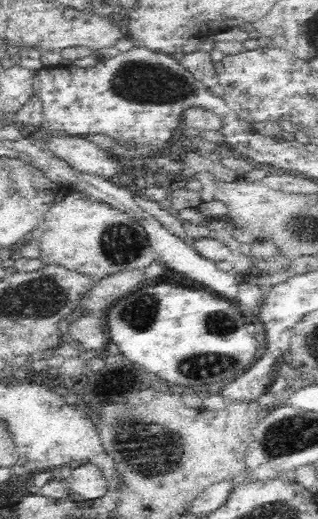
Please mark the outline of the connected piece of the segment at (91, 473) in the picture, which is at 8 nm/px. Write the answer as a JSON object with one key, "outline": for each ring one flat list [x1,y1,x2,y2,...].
{"outline":[[93,464,73,466,64,480,77,500,99,499,107,494,109,487,104,473]]}

